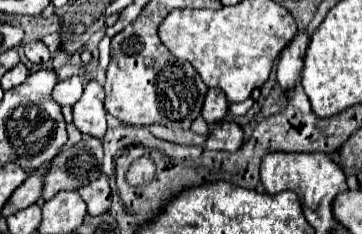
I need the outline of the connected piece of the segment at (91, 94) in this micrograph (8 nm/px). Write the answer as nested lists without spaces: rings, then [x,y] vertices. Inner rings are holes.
[[[97,80],[85,84],[81,100],[73,106],[73,124],[81,134],[103,140],[107,132],[107,122],[103,108],[103,86]]]

